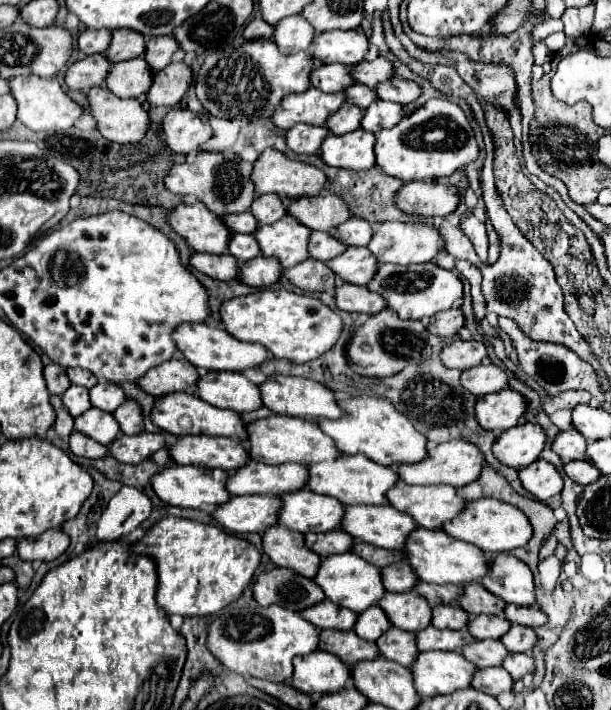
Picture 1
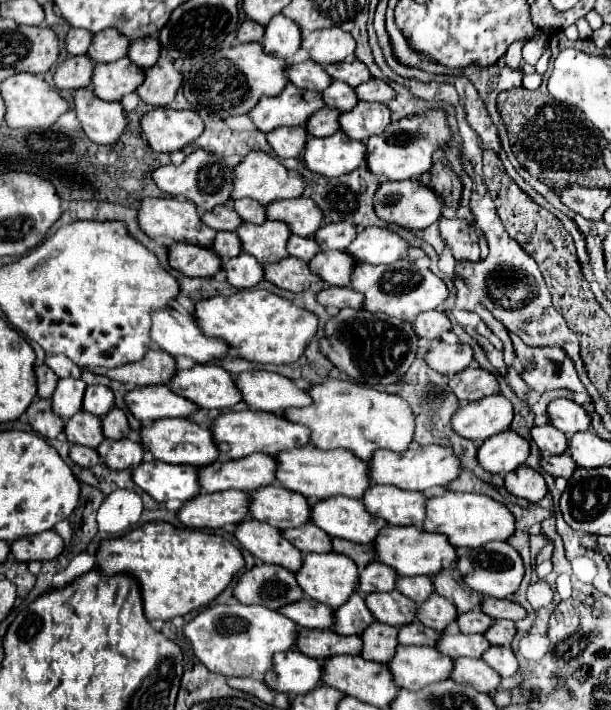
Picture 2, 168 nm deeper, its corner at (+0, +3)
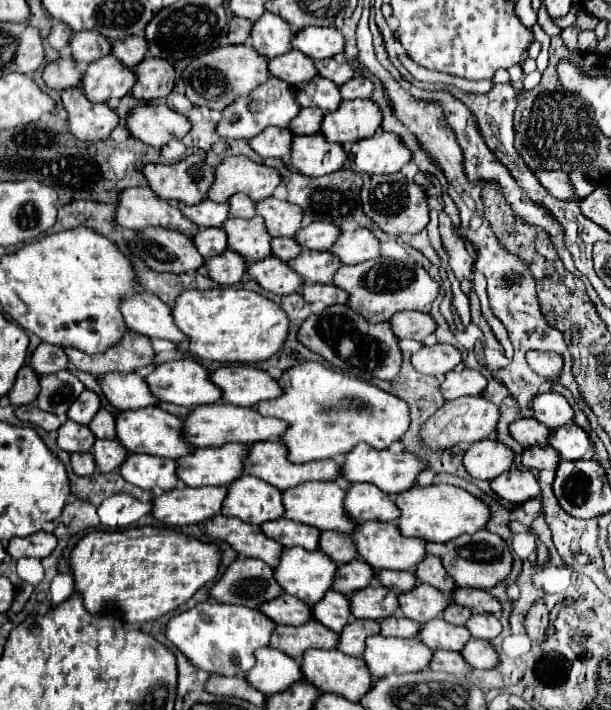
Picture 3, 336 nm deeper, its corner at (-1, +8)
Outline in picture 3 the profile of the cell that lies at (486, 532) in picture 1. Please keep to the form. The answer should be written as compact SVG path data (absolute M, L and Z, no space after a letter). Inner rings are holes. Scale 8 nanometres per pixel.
M431 484L427 488L413 486L411 490L397 494L395 502L401 510L401 518L397 522L401 534L419 536L429 542L449 542L461 534L475 534L491 520L491 508L483 500L451 484Z

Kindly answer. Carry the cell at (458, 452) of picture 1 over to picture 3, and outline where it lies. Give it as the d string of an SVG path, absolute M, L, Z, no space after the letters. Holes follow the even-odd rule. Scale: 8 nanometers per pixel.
M361 442L361 446L355 446L355 450L351 450L345 456L345 464L343 464L341 474L353 484L355 482L371 482L371 484L379 486L381 490L385 490L387 494L399 494L399 492L405 492L405 490L413 488L417 484L417 476L425 468L429 468L427 462L421 460L419 456L411 454L411 452L393 454L391 450L375 450L369 444Z

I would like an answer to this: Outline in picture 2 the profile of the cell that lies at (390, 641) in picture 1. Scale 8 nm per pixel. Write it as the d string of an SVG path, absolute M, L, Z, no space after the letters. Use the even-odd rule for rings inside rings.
M374 621L372 625L368 625L364 629L364 633L360 635L362 639L362 657L376 661L376 663L388 663L396 651L396 627L388 627L384 623Z

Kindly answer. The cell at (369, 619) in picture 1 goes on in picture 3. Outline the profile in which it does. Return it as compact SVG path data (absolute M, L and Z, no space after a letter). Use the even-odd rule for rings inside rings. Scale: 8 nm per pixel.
M329 590L325 598L313 606L313 618L329 626L333 632L341 632L351 620L351 602L345 594Z

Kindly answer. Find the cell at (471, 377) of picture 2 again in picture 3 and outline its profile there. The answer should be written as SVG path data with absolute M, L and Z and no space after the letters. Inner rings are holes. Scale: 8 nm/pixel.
M471 368L451 370L445 374L445 380L441 382L445 400L455 400L461 396L477 396L485 390L485 386L487 386L487 378Z

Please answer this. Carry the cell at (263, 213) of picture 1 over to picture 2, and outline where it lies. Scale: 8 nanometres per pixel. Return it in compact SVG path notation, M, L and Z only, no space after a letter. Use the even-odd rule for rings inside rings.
M236 199L234 201L234 209L236 213L240 215L242 221L248 221L248 223L264 223L266 217L264 217L264 207L260 203L256 203L254 199Z

